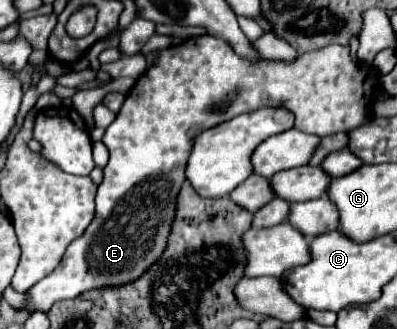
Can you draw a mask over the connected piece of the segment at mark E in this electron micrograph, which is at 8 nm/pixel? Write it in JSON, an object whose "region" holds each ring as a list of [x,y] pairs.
{"region":[[[210,35],[190,37],[178,45],[156,53],[156,61],[138,77],[128,91],[116,121],[106,129],[102,143],[110,151],[110,161],[104,167],[104,181],[98,185],[96,215],[88,229],[74,239],[60,265],[30,289],[28,309],[48,311],[58,299],[72,299],[88,289],[116,287],[140,277],[164,251],[170,223],[174,219],[174,203],[180,185],[184,183],[184,167],[190,153],[190,143],[200,129],[214,127],[236,115],[262,107],[286,107],[296,115],[296,129],[318,137],[350,131],[368,119],[368,105],[378,87],[376,71],[366,65],[356,65],[350,59],[350,47],[328,45],[310,53],[302,53],[294,63],[262,59],[258,63],[240,59],[232,47]]]}

